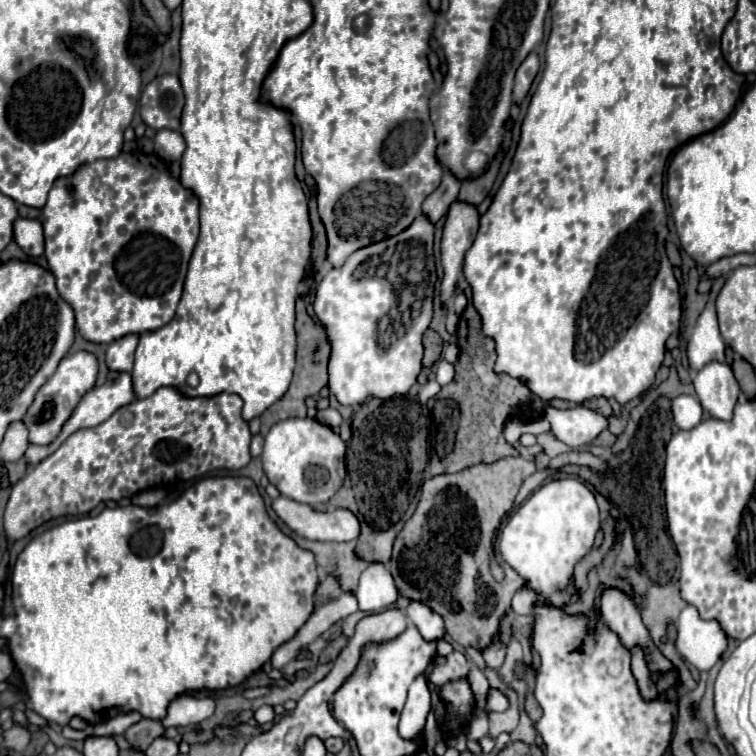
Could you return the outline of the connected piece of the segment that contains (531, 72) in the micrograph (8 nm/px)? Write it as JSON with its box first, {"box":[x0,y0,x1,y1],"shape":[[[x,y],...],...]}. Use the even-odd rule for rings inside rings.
{"box":[514,51,540,103],"shape":[[[532,51],[524,61],[522,61],[522,65],[518,67],[518,71],[516,71],[516,83],[514,83],[514,99],[520,103],[524,97],[526,97],[526,93],[530,91],[530,85],[532,85],[532,81],[534,81],[534,77],[536,77],[536,73],[538,73],[538,69],[540,69],[540,63],[538,63],[538,55],[536,55],[536,51]]]}

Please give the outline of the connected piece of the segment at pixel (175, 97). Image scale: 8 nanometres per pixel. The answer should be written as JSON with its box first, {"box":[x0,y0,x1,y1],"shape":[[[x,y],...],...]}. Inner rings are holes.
{"box":[140,75,184,129],"shape":[[[160,75],[150,81],[140,97],[142,121],[152,129],[180,129],[180,115],[184,107],[182,87],[176,75]]]}

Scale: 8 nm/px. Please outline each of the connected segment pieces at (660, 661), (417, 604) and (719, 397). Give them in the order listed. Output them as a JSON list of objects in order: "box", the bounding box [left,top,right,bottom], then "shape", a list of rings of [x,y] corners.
[{"box":[600,587,672,673],"shape":[[[606,587],[600,597],[600,615],[628,649],[632,649],[634,645],[642,645],[650,671],[666,673],[668,669],[672,669],[672,663],[654,647],[650,633],[642,623],[638,607],[626,591],[618,587]]]},{"box":[406,599,444,641],"shape":[[[412,599],[408,609],[406,609],[406,615],[418,627],[418,631],[422,633],[422,637],[426,641],[438,641],[444,637],[442,617],[436,611],[432,611],[426,603]]]},{"box":[694,361,740,421],"shape":[[[712,361],[694,375],[694,389],[702,407],[716,419],[730,421],[740,385],[728,363]]]}]

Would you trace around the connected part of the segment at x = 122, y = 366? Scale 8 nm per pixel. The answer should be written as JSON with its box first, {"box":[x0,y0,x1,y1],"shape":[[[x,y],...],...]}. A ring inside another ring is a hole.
{"box":[106,335,138,371],"shape":[[[124,335],[108,345],[106,351],[106,365],[112,371],[132,371],[134,365],[134,351],[138,345],[138,335]]]}

